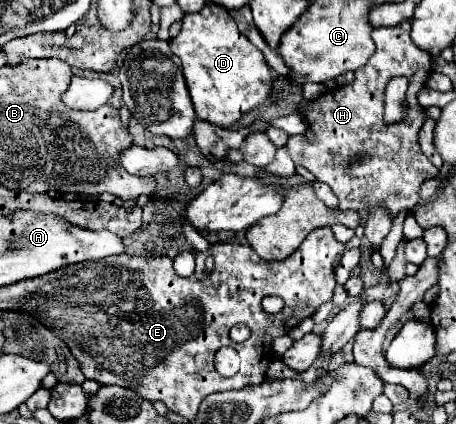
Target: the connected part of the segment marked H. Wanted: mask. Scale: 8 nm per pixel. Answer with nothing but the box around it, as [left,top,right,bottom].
[287,22,439,218]

